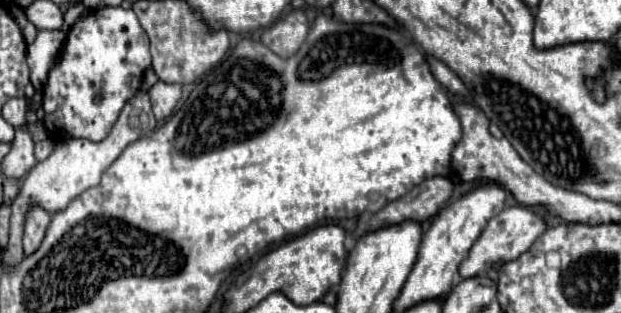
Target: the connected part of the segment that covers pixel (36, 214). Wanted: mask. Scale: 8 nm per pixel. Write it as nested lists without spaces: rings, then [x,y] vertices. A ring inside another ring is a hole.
[[[33,205],[29,207],[27,215],[25,215],[25,235],[23,235],[23,247],[25,247],[25,255],[31,255],[43,241],[45,237],[45,231],[49,227],[49,221],[51,221],[51,215]]]

